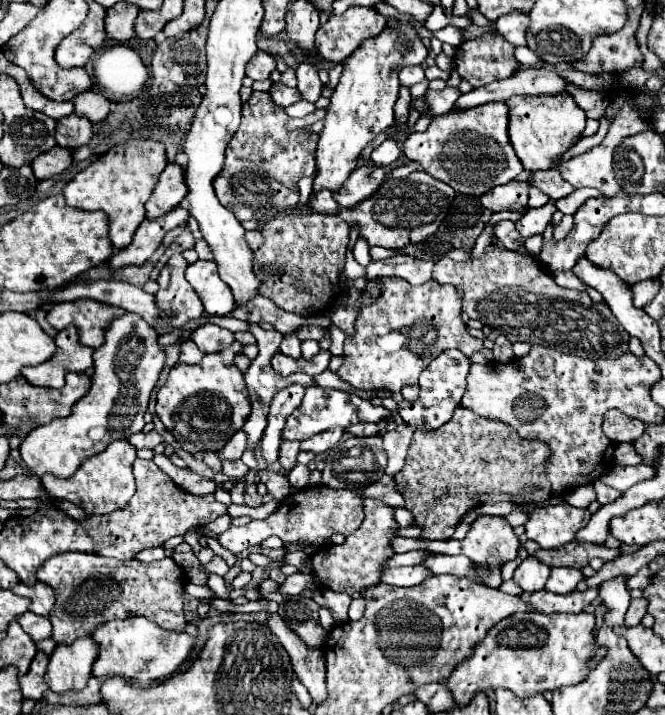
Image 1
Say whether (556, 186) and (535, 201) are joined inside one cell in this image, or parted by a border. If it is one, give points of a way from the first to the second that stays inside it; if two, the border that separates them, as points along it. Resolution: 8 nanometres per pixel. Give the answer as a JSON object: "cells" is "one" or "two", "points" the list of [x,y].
{"cells":"two","points":[[530,186],[537,187],[538,189],[540,189],[540,191],[546,193],[546,195],[548,195],[548,197],[550,197],[551,200]]}

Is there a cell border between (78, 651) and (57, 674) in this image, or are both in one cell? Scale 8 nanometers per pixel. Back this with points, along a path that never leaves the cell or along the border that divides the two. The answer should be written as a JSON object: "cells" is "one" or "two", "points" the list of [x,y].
{"cells":"one","points":[[67,662]]}

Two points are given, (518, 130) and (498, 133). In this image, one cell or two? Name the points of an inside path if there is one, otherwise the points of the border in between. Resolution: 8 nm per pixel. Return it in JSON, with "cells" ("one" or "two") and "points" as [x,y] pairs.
{"cells":"two","points":[[505,102],[509,111],[508,135],[512,147],[525,170]]}

